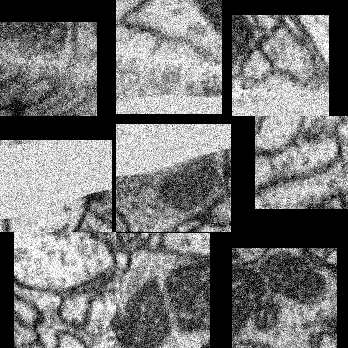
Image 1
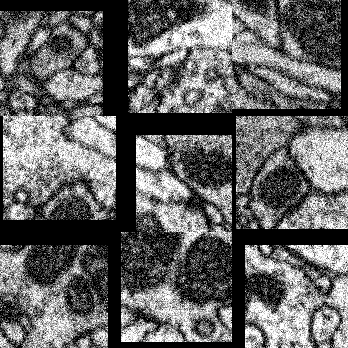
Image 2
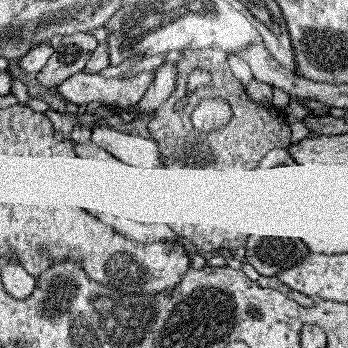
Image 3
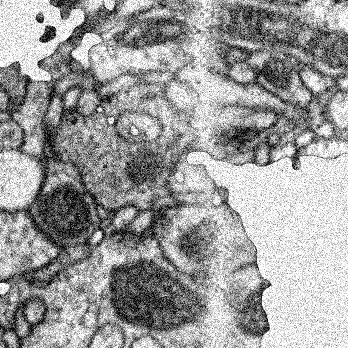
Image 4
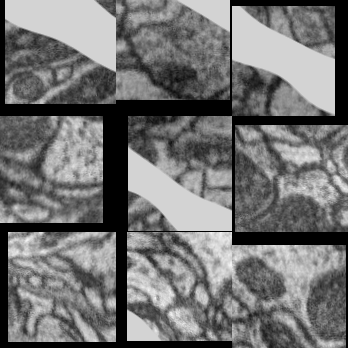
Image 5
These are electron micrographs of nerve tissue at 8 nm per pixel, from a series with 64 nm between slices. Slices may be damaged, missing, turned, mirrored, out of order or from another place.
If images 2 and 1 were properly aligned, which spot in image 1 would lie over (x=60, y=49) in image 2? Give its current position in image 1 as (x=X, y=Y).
(x=280, y=49)

